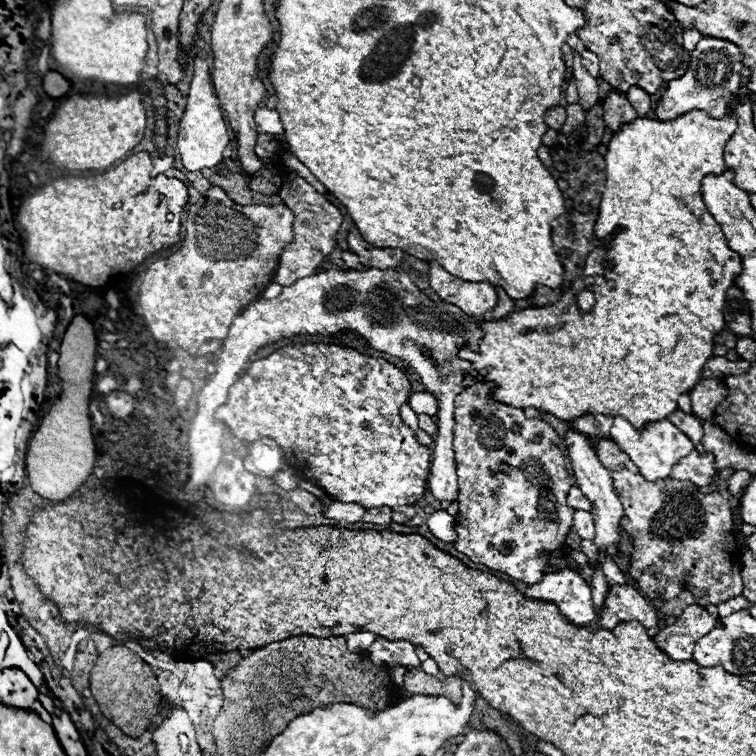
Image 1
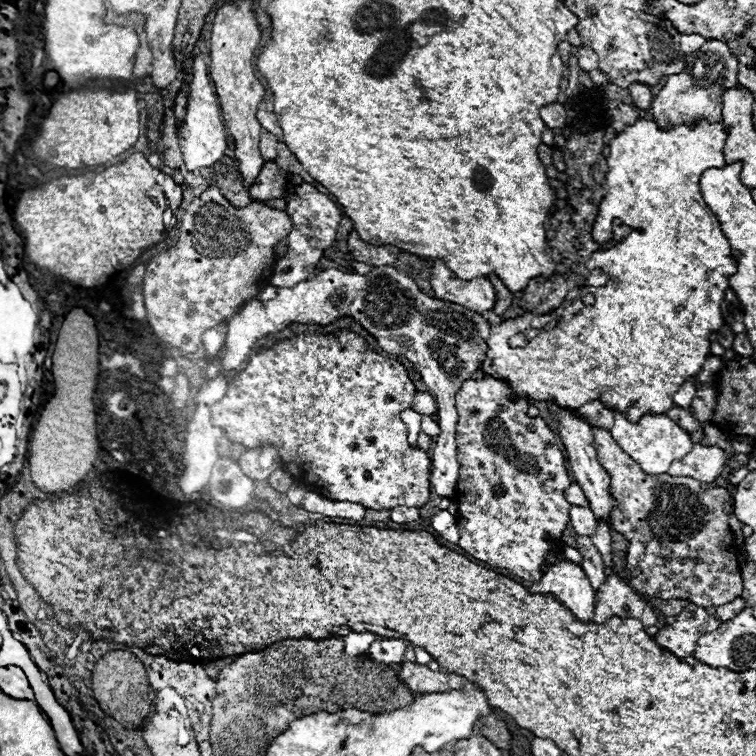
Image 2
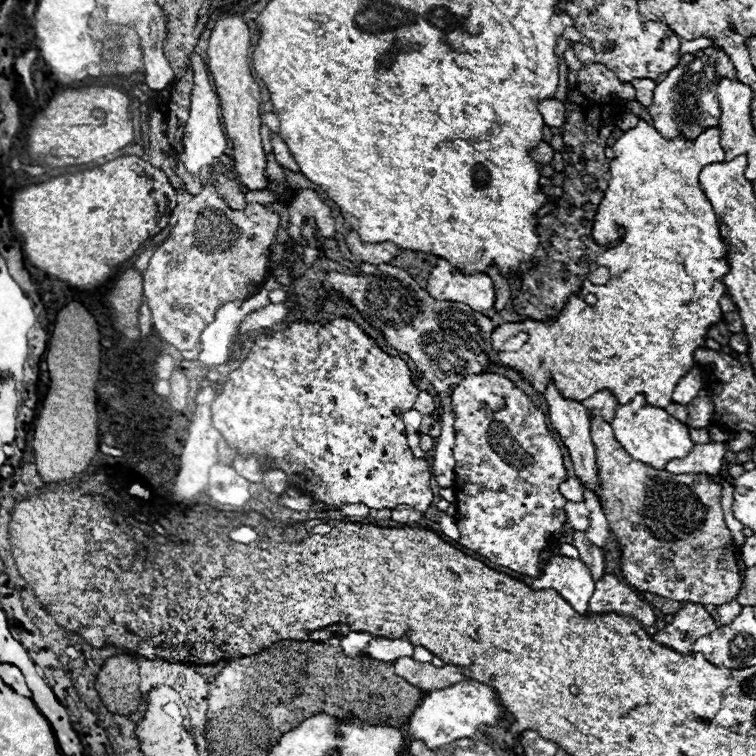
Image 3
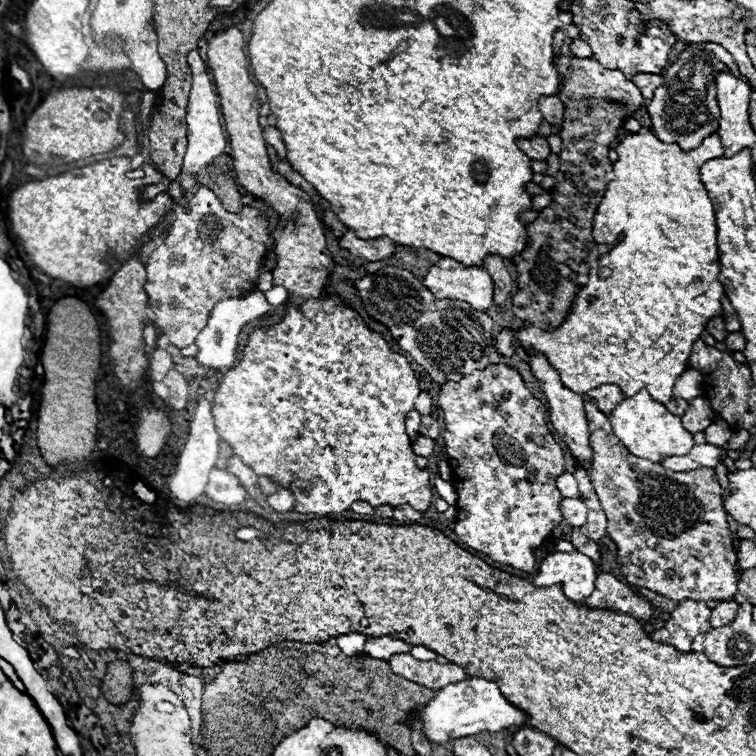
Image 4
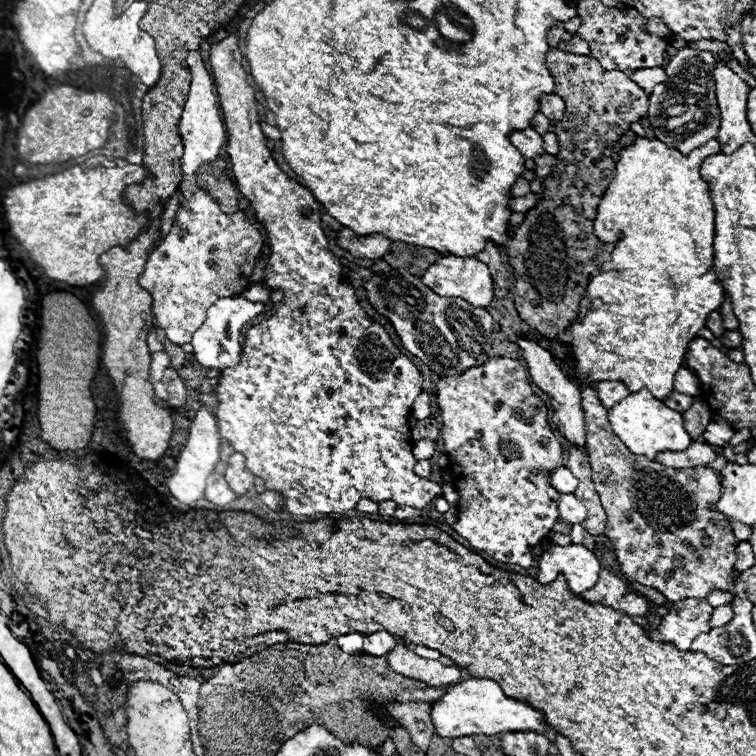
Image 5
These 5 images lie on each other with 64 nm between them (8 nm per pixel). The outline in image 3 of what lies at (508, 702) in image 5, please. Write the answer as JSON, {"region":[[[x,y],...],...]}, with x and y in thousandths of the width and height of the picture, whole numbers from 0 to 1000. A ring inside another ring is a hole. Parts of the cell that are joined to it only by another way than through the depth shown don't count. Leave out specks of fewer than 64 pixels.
{"region":[[[614,899],[608,905],[585,910],[585,913],[574,913],[569,915],[545,942],[545,947],[537,952],[537,966],[540,966],[540,979],[558,979],[563,981],[563,987],[569,992],[582,989],[587,984],[595,984],[601,979],[608,976],[619,976],[624,974],[632,960],[646,958],[646,960],[656,960],[669,944],[669,937],[659,929],[656,915],[651,907],[638,905],[632,899]]]}

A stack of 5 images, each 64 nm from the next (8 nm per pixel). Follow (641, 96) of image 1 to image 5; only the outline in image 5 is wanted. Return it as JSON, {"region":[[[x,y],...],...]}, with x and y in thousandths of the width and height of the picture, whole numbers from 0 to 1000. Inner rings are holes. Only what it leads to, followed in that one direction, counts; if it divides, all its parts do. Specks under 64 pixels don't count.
{"region":[[[847,90],[833,101],[833,106],[839,106],[847,116],[852,116],[854,124],[860,124],[868,111],[881,106],[881,95],[878,90]]]}

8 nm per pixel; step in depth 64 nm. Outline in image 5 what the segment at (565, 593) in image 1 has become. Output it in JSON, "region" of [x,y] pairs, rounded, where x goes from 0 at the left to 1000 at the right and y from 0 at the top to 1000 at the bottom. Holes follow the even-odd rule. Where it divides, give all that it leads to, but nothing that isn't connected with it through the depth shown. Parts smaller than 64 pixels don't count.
{"region":[[[730,720],[725,730],[714,735],[712,743],[712,767],[717,772],[730,770],[741,757],[751,767],[751,778],[757,786],[770,786],[772,780],[783,778],[791,767],[794,757],[794,743],[770,720],[751,720],[751,722],[738,722]]]}

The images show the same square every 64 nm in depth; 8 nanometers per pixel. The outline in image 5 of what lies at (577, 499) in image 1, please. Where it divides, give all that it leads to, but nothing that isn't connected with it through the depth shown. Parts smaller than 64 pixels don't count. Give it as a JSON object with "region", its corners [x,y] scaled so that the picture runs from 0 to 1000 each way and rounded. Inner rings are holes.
{"region":[[[741,616],[728,624],[728,640],[733,640],[733,646],[738,646],[738,651],[759,651],[765,643],[765,635],[749,616]]]}

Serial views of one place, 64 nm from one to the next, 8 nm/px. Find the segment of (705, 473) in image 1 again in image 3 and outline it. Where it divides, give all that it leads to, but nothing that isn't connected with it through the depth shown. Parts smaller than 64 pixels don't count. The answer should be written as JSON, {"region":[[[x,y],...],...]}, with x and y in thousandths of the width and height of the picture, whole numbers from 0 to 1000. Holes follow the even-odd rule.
{"region":[[[950,585],[921,587],[907,606],[886,608],[886,614],[881,614],[881,622],[892,627],[934,624],[939,630],[950,630],[958,616],[958,601],[960,601],[958,587],[950,587]]]}

